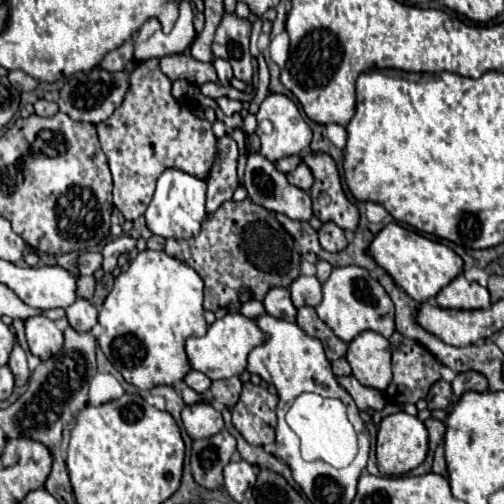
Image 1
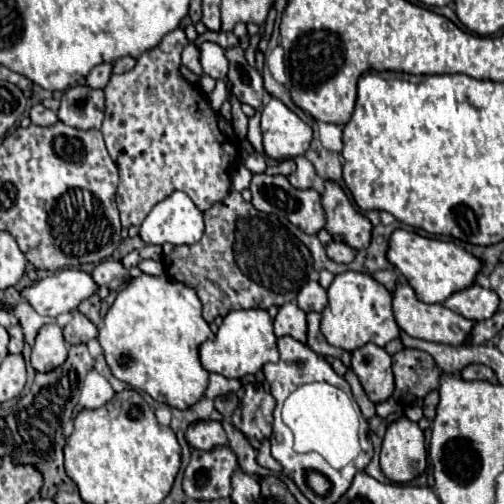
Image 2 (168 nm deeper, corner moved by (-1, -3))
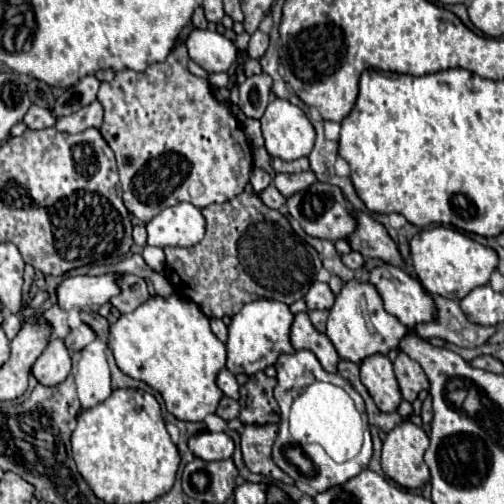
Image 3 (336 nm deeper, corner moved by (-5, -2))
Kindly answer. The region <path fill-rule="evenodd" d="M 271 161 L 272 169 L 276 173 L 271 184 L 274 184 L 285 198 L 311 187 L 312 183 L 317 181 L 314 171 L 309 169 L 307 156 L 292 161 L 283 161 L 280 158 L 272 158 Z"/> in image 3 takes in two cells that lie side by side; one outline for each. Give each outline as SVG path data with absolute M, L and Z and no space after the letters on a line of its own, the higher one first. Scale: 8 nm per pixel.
M307 156L299 157L292 161L283 161L280 158L272 158L272 169L276 175L278 174L295 174L306 171L309 168L309 160Z
M308 168L306 171L300 173L278 174L273 178L271 184L274 184L276 189L278 189L285 198L288 198L307 187L311 187L312 183L316 181L317 178L314 171Z

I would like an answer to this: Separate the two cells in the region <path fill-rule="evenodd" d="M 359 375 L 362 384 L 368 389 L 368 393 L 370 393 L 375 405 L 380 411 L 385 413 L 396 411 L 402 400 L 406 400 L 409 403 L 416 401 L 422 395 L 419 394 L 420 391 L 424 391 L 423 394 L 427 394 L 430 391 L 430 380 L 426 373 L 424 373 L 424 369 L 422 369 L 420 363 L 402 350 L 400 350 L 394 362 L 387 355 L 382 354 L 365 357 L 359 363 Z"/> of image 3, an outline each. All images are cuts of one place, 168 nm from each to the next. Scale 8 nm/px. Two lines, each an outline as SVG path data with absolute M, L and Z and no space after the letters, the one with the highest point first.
M400 350L398 353L393 362L393 370L398 380L402 400L412 403L421 397L420 391L424 391L423 394L429 393L430 380L424 373L424 369L404 351Z
M374 354L365 357L359 363L359 375L380 411L396 411L402 402L402 395L394 374L393 362L387 355Z

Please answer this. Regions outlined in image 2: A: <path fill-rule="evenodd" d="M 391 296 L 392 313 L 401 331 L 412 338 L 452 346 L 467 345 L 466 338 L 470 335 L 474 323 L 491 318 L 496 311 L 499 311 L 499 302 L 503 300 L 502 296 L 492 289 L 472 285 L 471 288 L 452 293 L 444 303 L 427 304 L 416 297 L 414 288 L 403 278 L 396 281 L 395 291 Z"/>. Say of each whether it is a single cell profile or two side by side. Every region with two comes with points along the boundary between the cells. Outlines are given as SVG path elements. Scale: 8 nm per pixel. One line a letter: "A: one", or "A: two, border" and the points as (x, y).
A: two, border (443, 305), (459, 315), (475, 322)

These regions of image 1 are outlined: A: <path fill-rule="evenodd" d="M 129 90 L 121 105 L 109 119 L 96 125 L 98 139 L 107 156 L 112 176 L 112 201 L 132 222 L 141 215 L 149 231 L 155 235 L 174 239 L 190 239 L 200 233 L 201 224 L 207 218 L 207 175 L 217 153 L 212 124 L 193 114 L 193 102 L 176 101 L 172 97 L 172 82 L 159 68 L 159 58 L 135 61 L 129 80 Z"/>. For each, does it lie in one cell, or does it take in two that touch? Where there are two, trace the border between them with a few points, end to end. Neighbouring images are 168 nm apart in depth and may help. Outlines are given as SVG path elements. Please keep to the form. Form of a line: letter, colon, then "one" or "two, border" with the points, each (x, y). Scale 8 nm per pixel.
A: two, border (205, 178), (175, 167), (168, 167), (156, 179), (151, 200), (146, 206), (144, 214)

